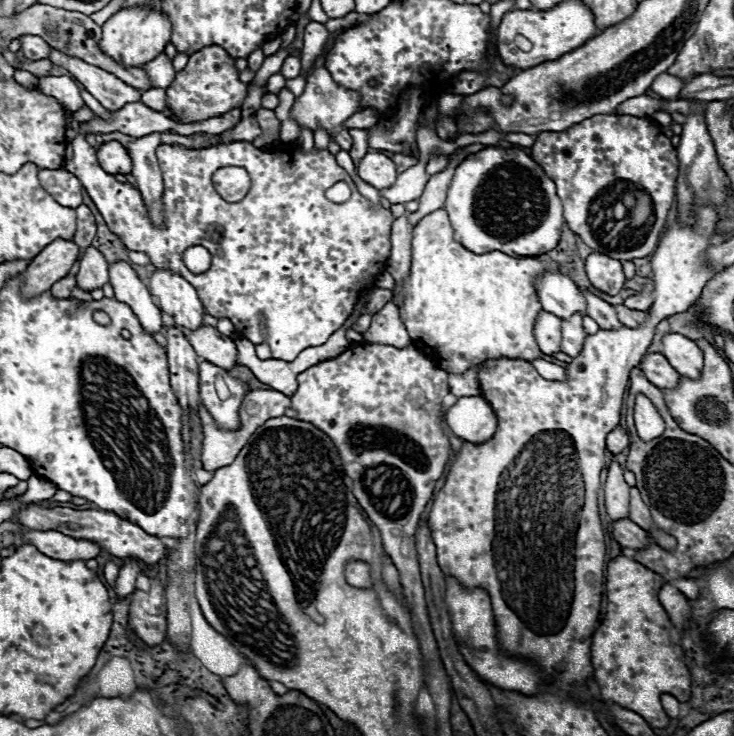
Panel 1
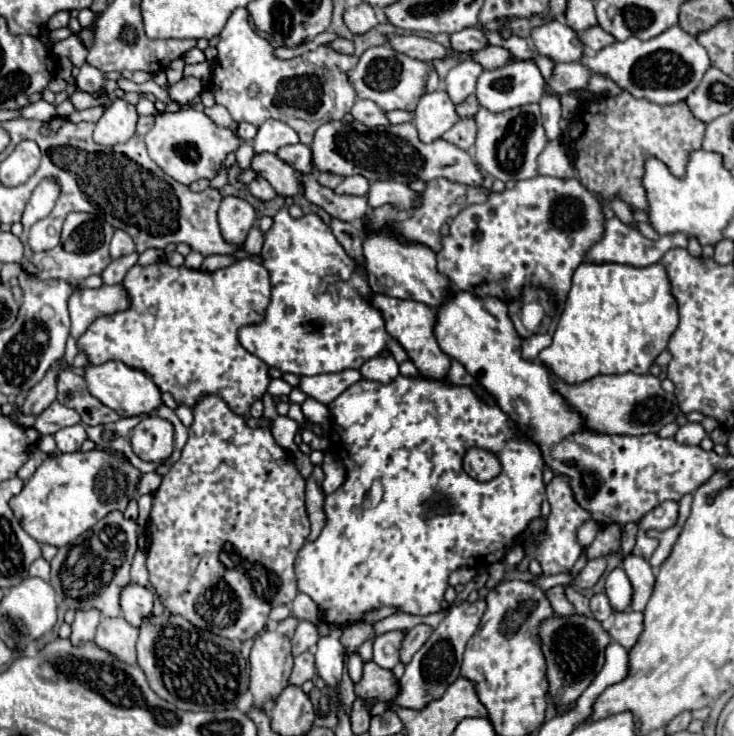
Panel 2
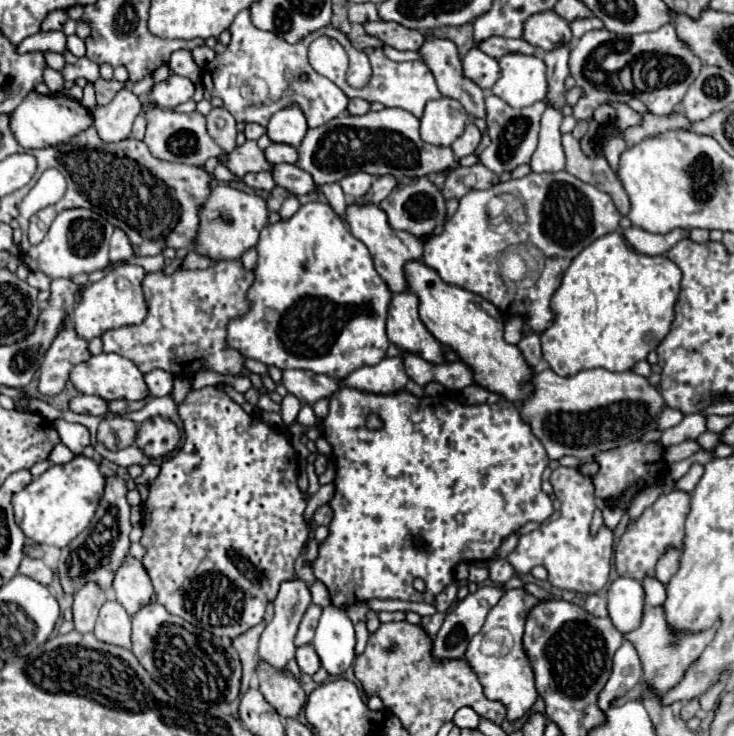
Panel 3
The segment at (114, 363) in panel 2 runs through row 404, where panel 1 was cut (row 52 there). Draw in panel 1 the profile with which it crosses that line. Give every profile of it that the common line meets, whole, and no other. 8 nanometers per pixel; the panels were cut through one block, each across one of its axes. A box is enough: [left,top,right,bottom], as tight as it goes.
[100,6,172,68]

